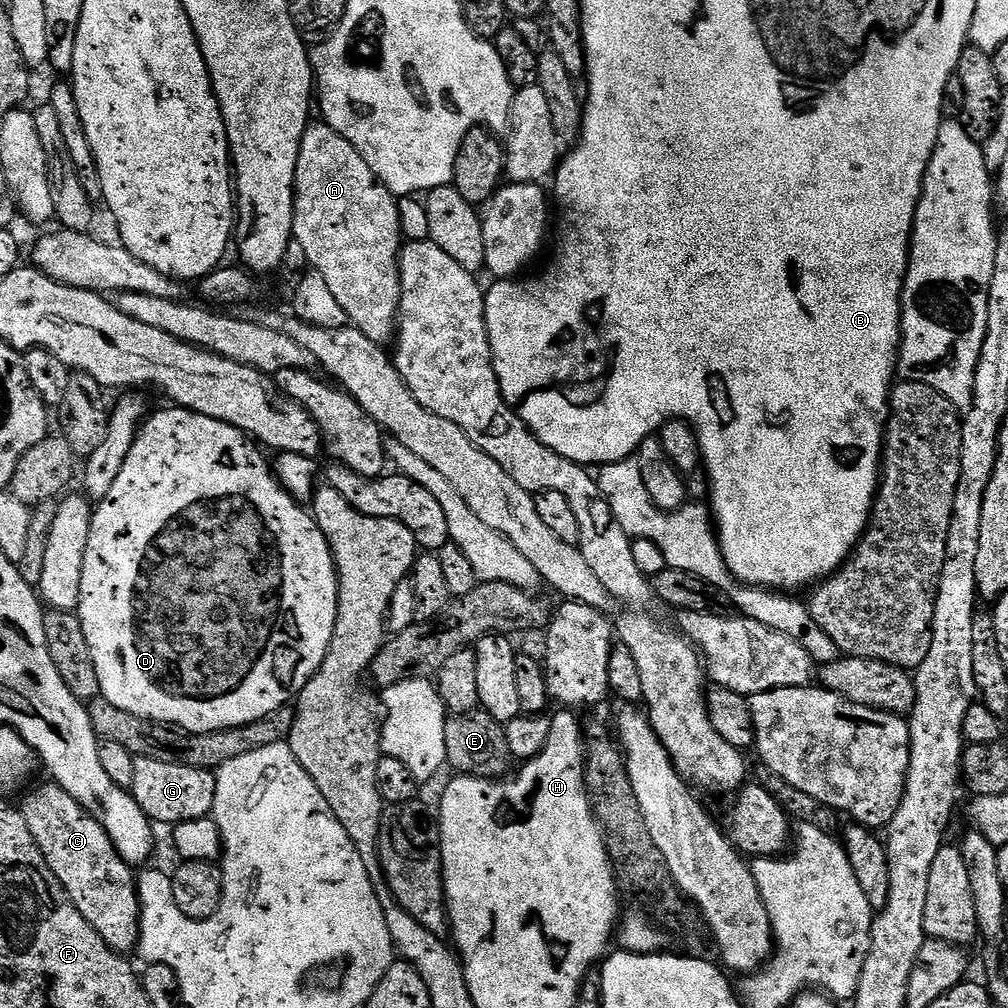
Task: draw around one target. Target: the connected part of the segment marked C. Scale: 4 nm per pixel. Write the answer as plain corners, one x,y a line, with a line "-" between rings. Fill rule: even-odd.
47,782
36,788
24,804
19,805
20,813
26,818
26,826
30,826
30,834
34,834
34,842
38,842
38,850
42,850
42,858
46,858
46,866
54,870
54,878
62,882
66,894
78,906
78,914
102,934
102,942
121,954
135,953
140,942
140,893
136,890
138,879
133,865
128,864
114,850
114,842
110,842
110,834
102,830
102,826
88,813
83,806
66,790
62,790
55,782

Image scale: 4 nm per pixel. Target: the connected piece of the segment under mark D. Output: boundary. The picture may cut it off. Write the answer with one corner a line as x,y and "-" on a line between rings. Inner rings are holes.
167,407
162,409
161,412
154,413
153,416
151,413
140,425
136,440
130,446
130,454
126,454
126,462
122,462
122,470
118,470
118,479
114,481
110,494
106,494
106,498
102,498
95,505
92,513
90,542
86,542
86,562
82,562
82,594
80,595
78,615
82,622
82,630
86,634
86,642
90,646
90,654
94,658
94,670
98,670
100,695
106,697
110,706
118,706
118,710
126,710
142,722
170,724
173,728
185,728
187,732
206,734
207,732
238,728
252,722
258,722
262,718
274,714
279,708
289,707
295,701
300,691
306,686
306,682
310,682
312,675
320,669
326,654
330,650
330,642
334,638
334,626
338,618
338,578
336,577
336,564
332,560
330,546
326,542
322,530
316,525
316,520
311,511
303,503
297,503
295,498
279,483
273,465
270,460
268,462
267,458
263,456
265,453
243,432
238,431
237,428
226,422
206,418
202,414
191,412
185,408

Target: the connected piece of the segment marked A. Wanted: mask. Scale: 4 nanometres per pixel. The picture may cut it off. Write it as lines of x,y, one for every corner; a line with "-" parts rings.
323,122
309,123
304,132
296,167
296,201
294,202
295,247
304,251
311,271
322,274
326,286
334,293
338,306
348,316
348,324
357,328
370,342
387,345
398,331
400,310
400,250
402,235
399,224
397,197
362,162
362,154
342,138
333,128

